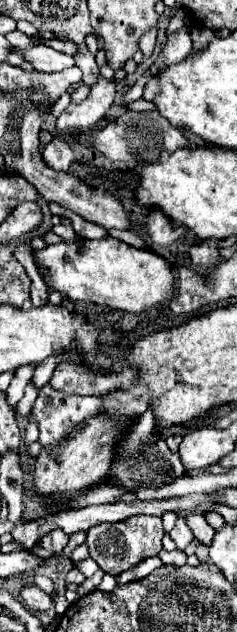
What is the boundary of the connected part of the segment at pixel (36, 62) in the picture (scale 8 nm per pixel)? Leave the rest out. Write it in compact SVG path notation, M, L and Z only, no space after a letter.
M35 46L35 48L27 48L27 50L17 50L17 52L21 52L23 60L31 62L33 70L37 70L37 72L59 72L59 70L65 70L75 64L71 56L57 52L53 48L47 48L47 46Z

